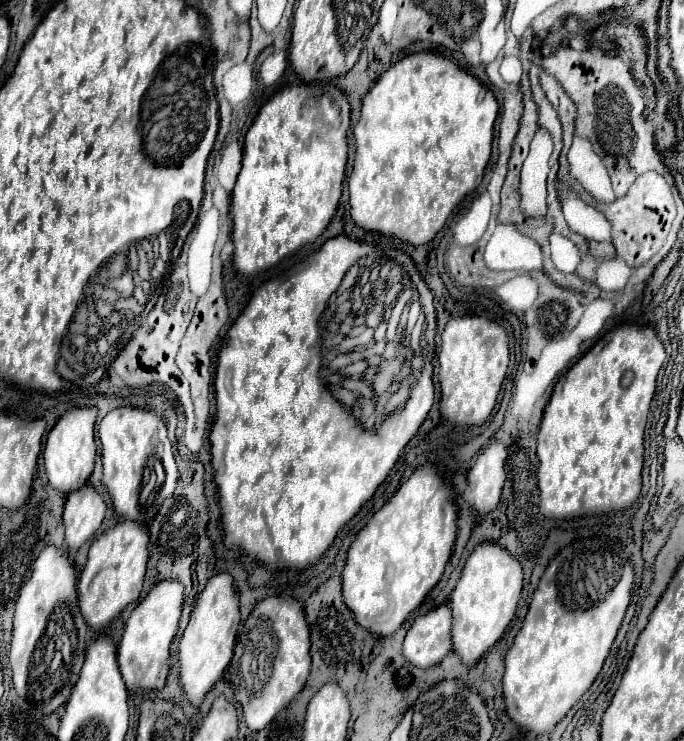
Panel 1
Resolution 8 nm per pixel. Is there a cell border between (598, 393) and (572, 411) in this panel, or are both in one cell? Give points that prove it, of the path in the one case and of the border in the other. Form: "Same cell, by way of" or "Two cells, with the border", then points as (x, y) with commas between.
Same cell, by way of (595, 401)

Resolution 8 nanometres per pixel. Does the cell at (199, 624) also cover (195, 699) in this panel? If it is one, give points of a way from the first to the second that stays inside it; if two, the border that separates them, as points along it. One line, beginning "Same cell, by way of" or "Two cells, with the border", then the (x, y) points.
Same cell, by way of (206, 668)

